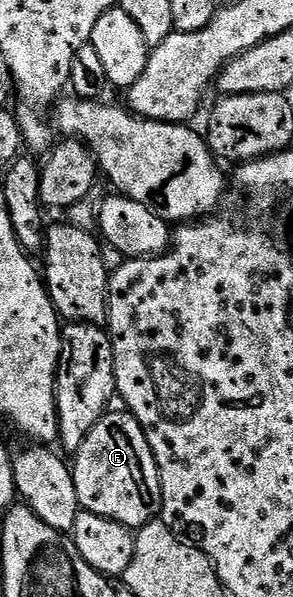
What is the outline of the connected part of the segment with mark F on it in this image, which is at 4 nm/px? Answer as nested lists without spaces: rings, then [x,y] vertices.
[[[111,410],[101,417],[74,452],[70,469],[82,511],[101,514],[101,518],[121,522],[132,530],[144,528],[160,515],[163,495],[159,467],[141,426],[130,412]]]

